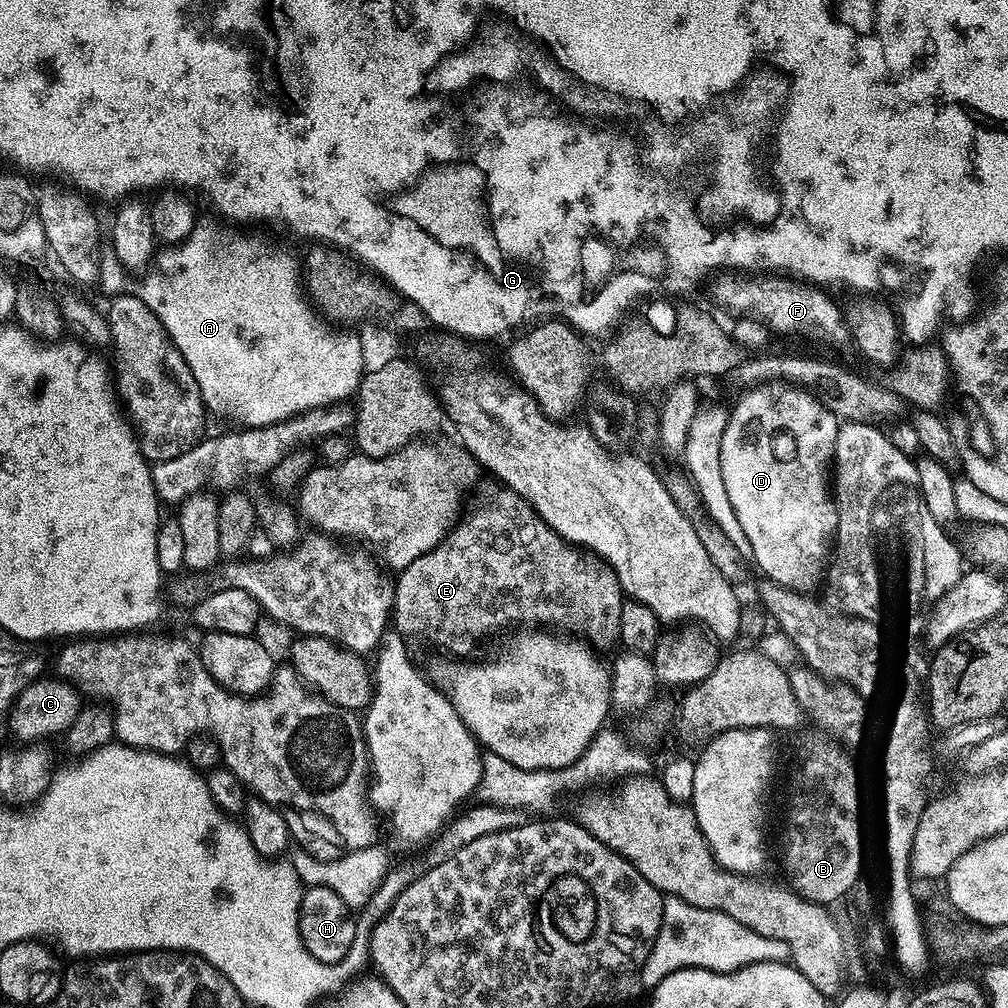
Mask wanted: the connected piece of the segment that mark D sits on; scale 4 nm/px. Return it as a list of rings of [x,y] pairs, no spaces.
[[[759,384],[741,396],[744,397],[736,405],[731,405],[720,447],[726,498],[730,498],[743,539],[748,539],[748,548],[757,566],[768,575],[765,577],[792,592],[811,593],[811,588],[821,583],[836,530],[836,501],[830,495],[829,472],[836,435],[840,433],[838,418],[814,399],[812,393],[794,384]]]

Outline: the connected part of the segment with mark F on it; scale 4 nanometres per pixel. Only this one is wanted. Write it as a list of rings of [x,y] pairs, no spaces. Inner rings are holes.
[[[724,274],[716,284],[718,303],[737,317],[753,316],[767,326],[769,333],[801,336],[824,348],[844,348],[853,343],[852,330],[845,313],[831,300],[823,287],[797,282],[780,274]]]

